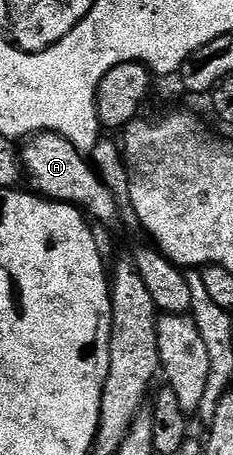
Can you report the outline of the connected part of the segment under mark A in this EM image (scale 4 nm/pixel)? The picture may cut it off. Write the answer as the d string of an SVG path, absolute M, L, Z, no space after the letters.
M38 132L24 146L22 172L39 195L49 200L60 200L64 204L75 204L77 208L86 210L92 220L100 220L109 226L117 223L119 210L114 195L100 180L95 167L89 161L88 164L84 161L87 160L85 153L79 152L56 132Z

